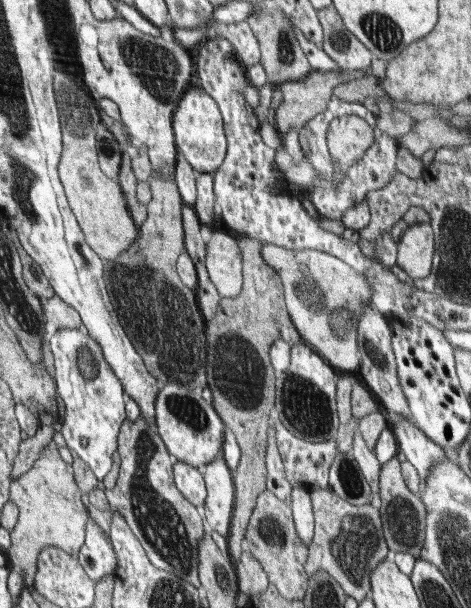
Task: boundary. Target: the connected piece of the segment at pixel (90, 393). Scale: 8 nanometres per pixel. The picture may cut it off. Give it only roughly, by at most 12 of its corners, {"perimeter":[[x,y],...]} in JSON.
{"perimeter":[[84,325],[49,335],[59,431],[101,481],[123,382]]}

